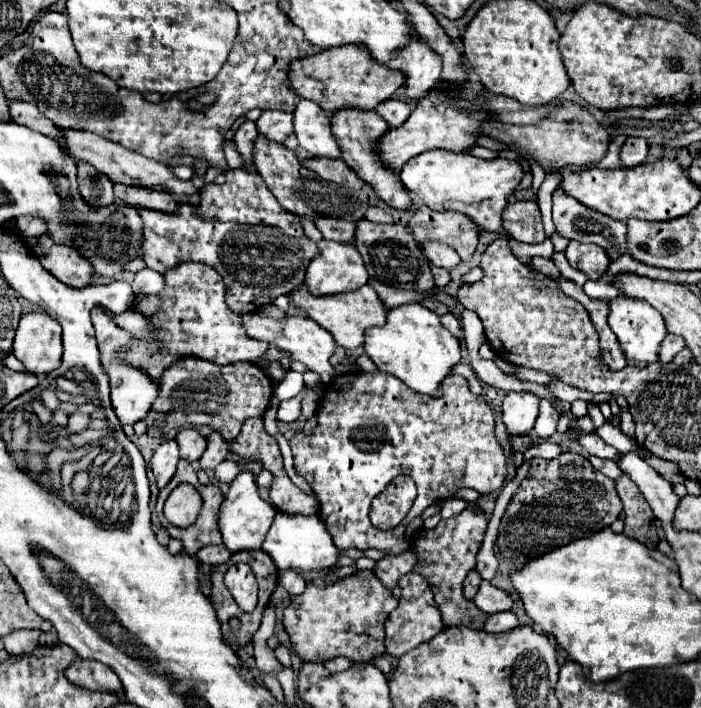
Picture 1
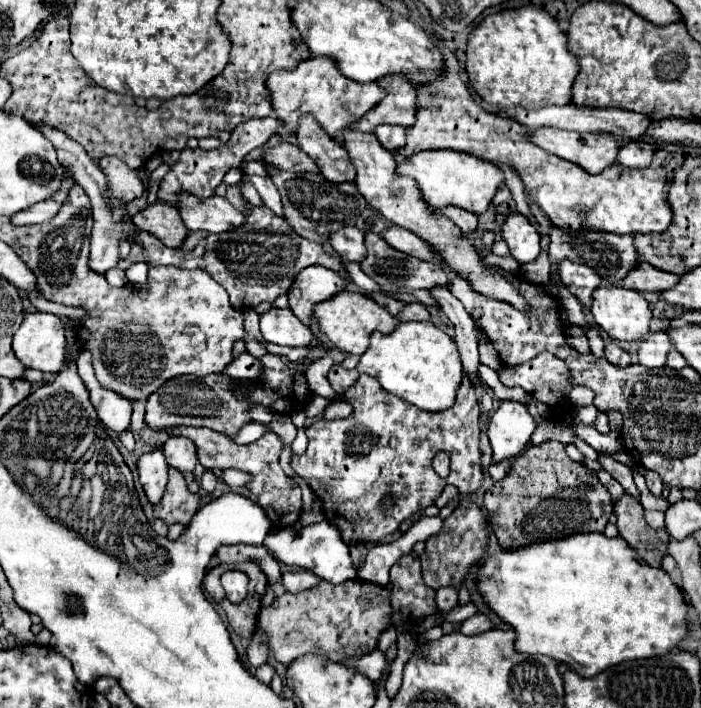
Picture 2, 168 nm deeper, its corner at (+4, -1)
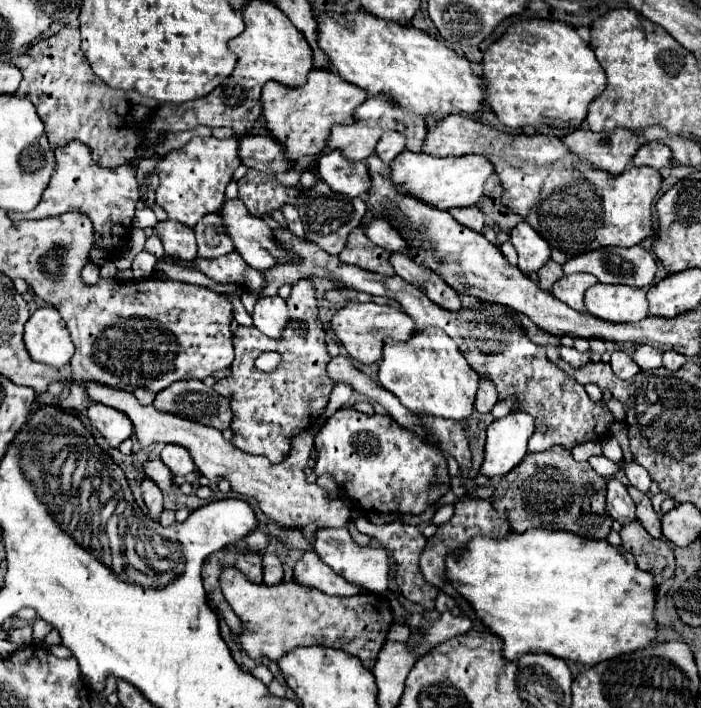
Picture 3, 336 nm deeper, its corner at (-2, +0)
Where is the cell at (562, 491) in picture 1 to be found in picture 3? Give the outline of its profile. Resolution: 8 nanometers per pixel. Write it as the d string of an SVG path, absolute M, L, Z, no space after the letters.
M554 445L542 453L528 453L516 469L508 471L496 485L492 507L506 517L514 533L528 529L560 529L588 539L606 539L612 517L606 513L606 479L588 463L574 461L570 449Z

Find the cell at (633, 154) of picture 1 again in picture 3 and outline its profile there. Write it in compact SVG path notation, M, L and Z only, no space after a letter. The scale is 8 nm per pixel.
M644 143L638 153L634 155L632 163L636 167L652 167L652 169L662 169L666 165L670 165L670 159L672 159L672 153L666 145L660 145L660 143Z

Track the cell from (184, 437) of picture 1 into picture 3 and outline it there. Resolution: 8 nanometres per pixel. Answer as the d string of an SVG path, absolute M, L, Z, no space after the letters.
M166 445L162 449L162 461L168 465L168 469L172 469L174 475L188 475L196 469L196 465L192 463L190 453L182 447L182 445Z

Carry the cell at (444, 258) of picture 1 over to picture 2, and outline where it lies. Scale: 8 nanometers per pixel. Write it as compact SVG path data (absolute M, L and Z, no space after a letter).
M390 226L382 232L382 238L388 242L388 246L404 252L404 254L410 254L414 258L420 258L420 260L434 260L436 254L432 252L430 246L426 246L426 242L422 242L416 234L410 234L410 230L402 230L400 226Z

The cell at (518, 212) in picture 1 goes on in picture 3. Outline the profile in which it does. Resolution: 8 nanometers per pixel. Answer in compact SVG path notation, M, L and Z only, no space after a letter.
M526 221L510 231L510 241L518 251L518 269L522 273L538 271L550 259L550 245Z

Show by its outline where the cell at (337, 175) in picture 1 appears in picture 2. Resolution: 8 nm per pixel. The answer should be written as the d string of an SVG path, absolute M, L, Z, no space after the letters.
M282 142L262 154L262 160L266 166L274 166L278 170L290 170L290 172L316 172L316 164L310 160L308 154L304 154L298 146L290 142Z

